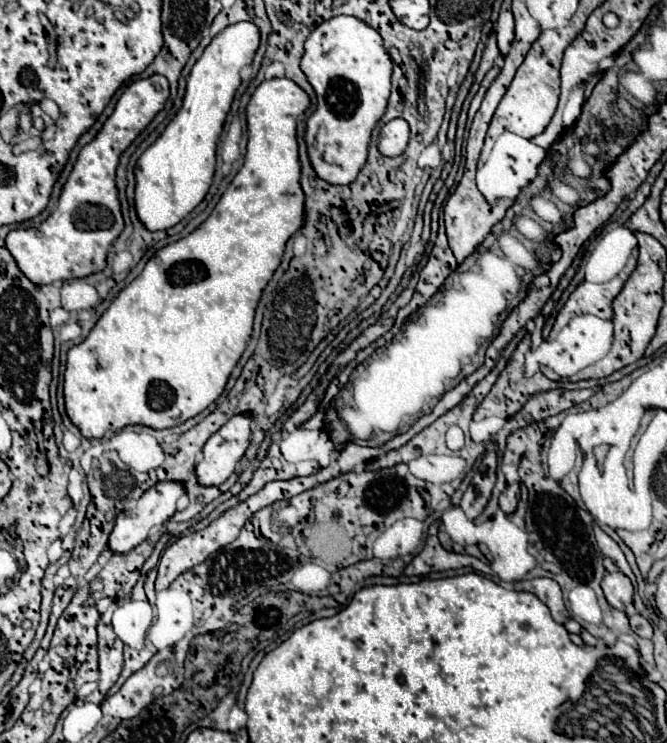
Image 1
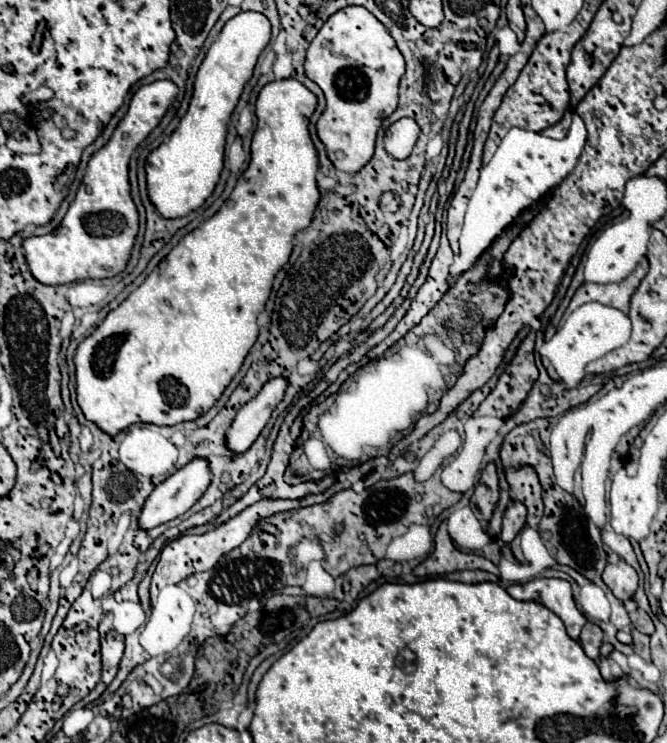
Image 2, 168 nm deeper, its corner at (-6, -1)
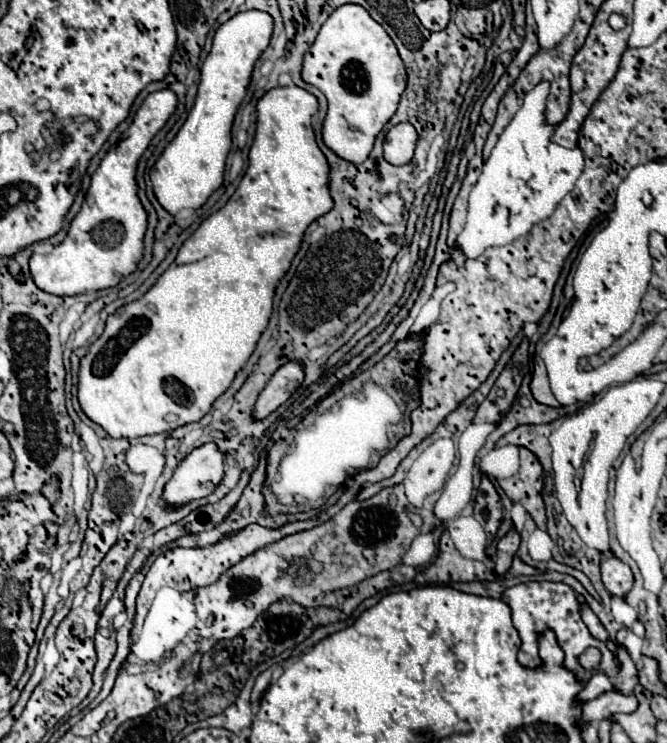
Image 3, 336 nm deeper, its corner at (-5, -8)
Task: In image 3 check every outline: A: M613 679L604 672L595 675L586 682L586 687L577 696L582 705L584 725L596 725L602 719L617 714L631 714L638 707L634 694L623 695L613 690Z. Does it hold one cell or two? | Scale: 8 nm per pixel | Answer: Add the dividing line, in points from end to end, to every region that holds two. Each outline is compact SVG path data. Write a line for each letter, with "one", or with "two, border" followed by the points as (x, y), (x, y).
A: two, border (611, 690), (601, 692), (594, 698), (584, 702)

